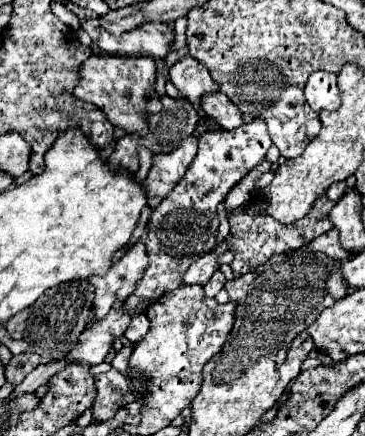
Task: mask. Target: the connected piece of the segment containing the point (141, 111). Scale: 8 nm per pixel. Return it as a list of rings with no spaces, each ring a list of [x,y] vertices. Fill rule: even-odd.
[[[91,55],[85,65],[81,65],[81,81],[73,93],[75,97],[97,105],[115,127],[145,137],[149,133],[149,117],[163,109],[161,95],[155,93],[155,71],[153,57]]]

